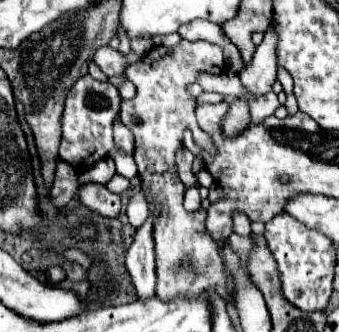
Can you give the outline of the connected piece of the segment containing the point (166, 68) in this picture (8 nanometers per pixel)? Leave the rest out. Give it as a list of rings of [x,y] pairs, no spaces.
[[[180,40],[174,48],[156,46],[152,48],[140,62],[126,68],[126,78],[136,86],[138,94],[132,100],[124,100],[120,108],[120,118],[124,126],[128,126],[134,134],[136,150],[134,160],[138,164],[138,174],[142,178],[142,190],[146,200],[158,206],[158,214],[154,220],[154,242],[156,242],[156,294],[162,300],[170,300],[176,296],[196,298],[206,288],[214,286],[224,298],[224,268],[218,254],[218,244],[210,238],[204,218],[204,210],[188,212],[182,206],[184,184],[176,176],[174,152],[182,146],[182,132],[188,124],[196,126],[194,118],[194,98],[186,92],[186,86],[196,80],[198,72],[224,72],[222,50],[210,42],[188,42]]]

